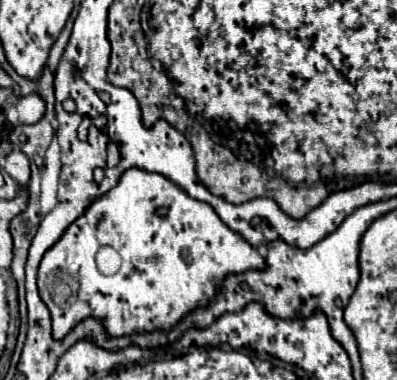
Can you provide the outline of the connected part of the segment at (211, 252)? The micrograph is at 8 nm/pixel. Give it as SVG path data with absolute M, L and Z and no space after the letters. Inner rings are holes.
M131 167L121 175L119 185L87 205L83 215L65 229L63 237L51 249L47 249L39 265L37 287L43 303L51 311L53 329L59 333L59 339L63 339L63 335L67 335L69 329L85 317L99 319L109 337L123 337L133 333L171 331L187 313L191 313L191 309L195 309L195 305L209 305L211 297L219 293L219 285L223 285L223 277L227 277L227 273L245 273L265 267L265 257L253 245L243 241L237 231L229 229L211 205L195 201L179 185L159 173ZM101 247L113 247L121 255L123 263L115 275L103 275L95 267L95 255ZM55 269L71 273L79 281L71 309L61 309L51 297L47 275Z

